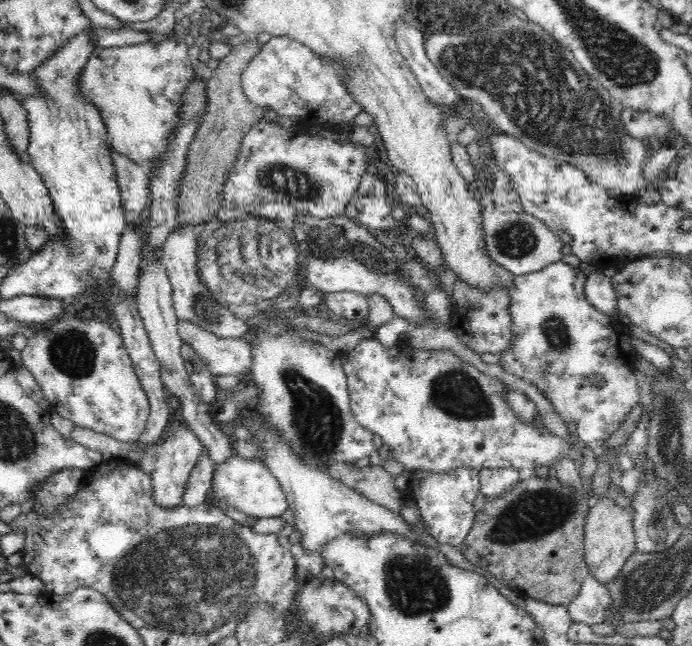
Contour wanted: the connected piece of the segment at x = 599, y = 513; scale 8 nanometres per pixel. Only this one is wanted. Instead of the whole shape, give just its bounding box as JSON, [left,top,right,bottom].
[583,494,636,585]

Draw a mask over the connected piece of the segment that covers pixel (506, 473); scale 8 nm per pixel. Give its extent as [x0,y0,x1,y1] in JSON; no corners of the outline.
[479,468,520,498]

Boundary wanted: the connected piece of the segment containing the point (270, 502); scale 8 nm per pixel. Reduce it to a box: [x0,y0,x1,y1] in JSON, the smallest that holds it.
[209,455,289,521]

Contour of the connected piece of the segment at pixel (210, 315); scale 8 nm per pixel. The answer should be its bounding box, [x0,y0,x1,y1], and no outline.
[160,225,250,338]

